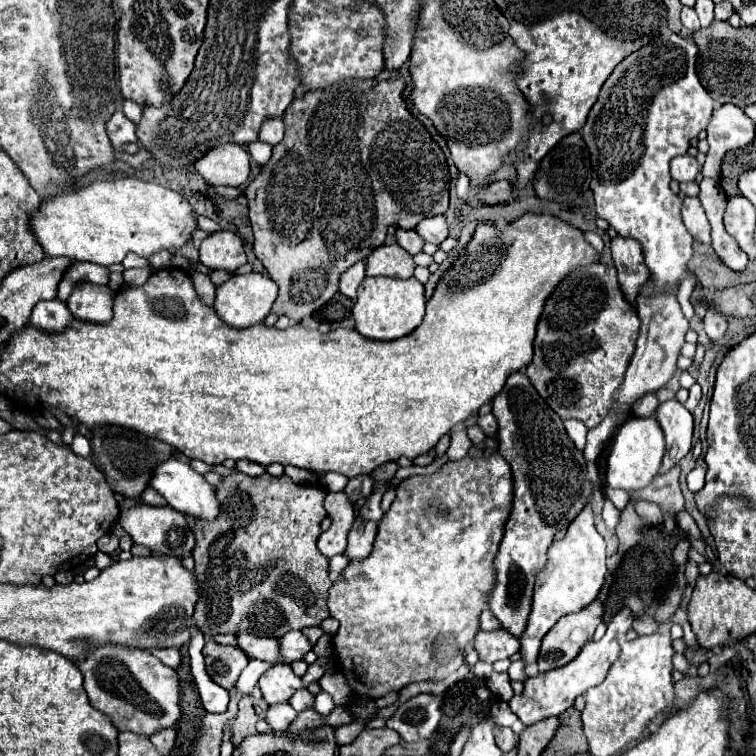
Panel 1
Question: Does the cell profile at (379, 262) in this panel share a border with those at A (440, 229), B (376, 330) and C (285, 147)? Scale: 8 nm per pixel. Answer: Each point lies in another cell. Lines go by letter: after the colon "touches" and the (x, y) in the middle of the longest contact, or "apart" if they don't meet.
A: apart
B: touches (389, 277)
C: touches (374, 248)

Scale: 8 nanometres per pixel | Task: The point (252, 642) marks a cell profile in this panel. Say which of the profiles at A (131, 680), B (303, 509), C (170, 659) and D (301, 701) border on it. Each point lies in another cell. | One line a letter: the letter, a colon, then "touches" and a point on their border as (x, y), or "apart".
A: apart
B: touches (257, 634)
C: apart
D: apart

